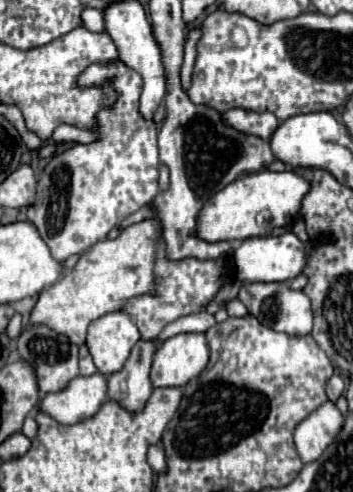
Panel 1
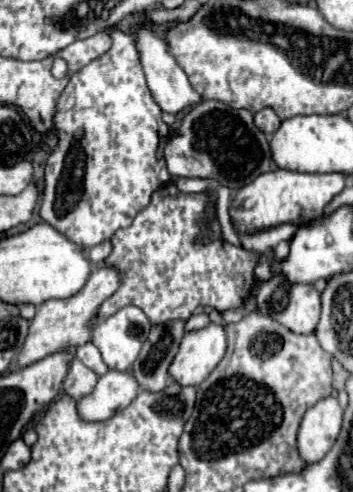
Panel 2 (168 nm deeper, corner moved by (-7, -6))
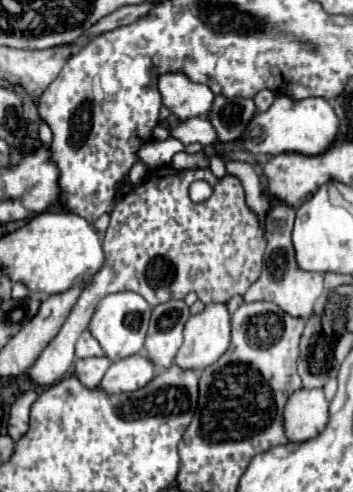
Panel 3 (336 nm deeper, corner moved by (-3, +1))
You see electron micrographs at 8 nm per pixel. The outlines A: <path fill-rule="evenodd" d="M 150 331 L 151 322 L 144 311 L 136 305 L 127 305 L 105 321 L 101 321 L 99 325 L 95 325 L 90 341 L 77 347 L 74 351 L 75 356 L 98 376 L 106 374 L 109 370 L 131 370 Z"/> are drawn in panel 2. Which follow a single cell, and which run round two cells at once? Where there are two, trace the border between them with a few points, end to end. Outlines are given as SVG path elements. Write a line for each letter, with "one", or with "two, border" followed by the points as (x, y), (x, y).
A: two, border (89, 341), (97, 348), (101, 354), (101, 359), (109, 369)

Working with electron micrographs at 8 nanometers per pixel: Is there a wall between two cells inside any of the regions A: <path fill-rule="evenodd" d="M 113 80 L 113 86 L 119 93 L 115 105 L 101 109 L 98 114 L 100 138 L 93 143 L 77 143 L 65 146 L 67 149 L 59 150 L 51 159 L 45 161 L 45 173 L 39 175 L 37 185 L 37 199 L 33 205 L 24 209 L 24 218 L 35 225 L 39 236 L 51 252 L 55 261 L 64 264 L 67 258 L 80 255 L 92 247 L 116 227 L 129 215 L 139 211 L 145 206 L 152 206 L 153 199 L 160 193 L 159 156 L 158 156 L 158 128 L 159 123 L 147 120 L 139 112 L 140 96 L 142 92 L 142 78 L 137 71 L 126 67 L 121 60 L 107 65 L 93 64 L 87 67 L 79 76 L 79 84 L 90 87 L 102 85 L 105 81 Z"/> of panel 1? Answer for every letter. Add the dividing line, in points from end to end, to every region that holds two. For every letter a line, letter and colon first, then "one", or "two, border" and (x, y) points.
A: one

